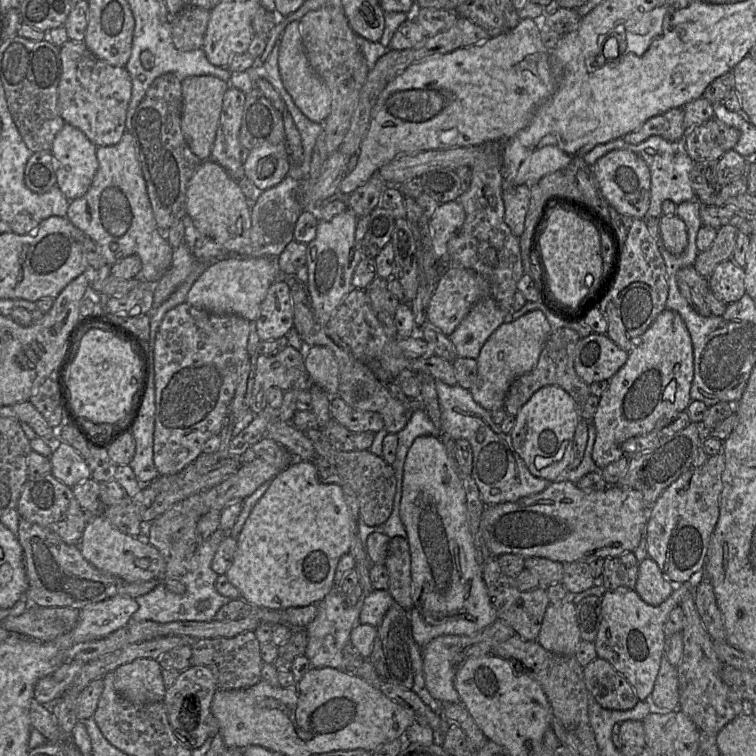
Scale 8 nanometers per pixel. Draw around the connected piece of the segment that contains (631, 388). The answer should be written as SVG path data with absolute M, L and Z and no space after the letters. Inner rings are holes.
M664 309L652 322L652 324L648 327L648 329L644 332L644 334L639 339L639 343L636 345L635 348L633 348L629 354L628 359L626 363L610 378L609 380L609 386L606 391L603 392L603 394L600 396L599 405L597 408L597 411L591 421L591 423L594 425L596 429L596 439L592 451L592 459L595 462L596 466L599 469L602 469L609 465L612 462L615 462L625 456L625 452L622 450L621 445L625 443L627 440L631 438L636 438L638 436L644 436L648 433L651 433L655 428L657 427L658 423L661 420L669 420L673 418L676 414L687 411L687 408L692 401L690 396L690 389L692 385L692 381L694 378L694 356L693 356L693 345L691 341L690 334L687 330L687 327L682 320L681 316L669 309ZM671 381L676 382L676 395L673 402L667 401L663 398L663 391L665 387L671 383Z

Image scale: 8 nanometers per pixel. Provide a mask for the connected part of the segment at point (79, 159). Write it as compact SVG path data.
M65 123L56 135L51 153L56 163L56 185L66 198L74 200L89 190L98 169L97 146L77 127Z

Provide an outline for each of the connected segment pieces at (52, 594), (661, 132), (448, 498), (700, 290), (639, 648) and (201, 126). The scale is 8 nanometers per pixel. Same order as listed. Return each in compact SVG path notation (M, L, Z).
M20 517L17 539L24 551L28 580L26 597L29 605L41 607L69 607L80 610L107 598L129 596L137 598L161 583L159 579L127 582L95 568L81 554L79 546L68 545L56 533Z
M673 108L648 119L639 129L626 134L622 139L629 144L640 144L651 136L660 136L669 142L682 140L686 135L684 112Z
M417 437L406 456L402 476L400 518L411 555L412 637L422 648L441 635L471 635L492 624L497 615L476 560L468 523L466 493L459 466L439 437Z
M694 266L680 268L676 273L678 288L688 304L701 316L711 316L706 301L709 289L708 278L701 276Z
M690 581L675 585L671 595L660 605L652 606L644 602L635 589L607 590L601 598L601 623L594 646L597 657L607 660L623 675L633 687L639 700L649 700L664 655L666 635L663 627L673 608L680 605L686 594L694 594L696 586Z
M210 75L191 76L182 81L181 129L191 151L202 162L211 157L224 95L229 87L230 83Z

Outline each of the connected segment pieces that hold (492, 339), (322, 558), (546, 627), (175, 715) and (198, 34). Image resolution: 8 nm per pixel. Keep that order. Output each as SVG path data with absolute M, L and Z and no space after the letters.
M532 310L513 321L502 323L485 342L477 358L477 376L470 388L475 402L488 411L503 408L511 384L536 367L551 332L550 323L541 310Z
M295 460L276 474L257 501L238 537L233 561L225 575L250 604L267 609L286 609L318 604L336 586L334 574L339 559L349 553L355 521L337 484L319 481L316 467L309 461Z
M571 595L557 603L550 603L538 634L539 644L552 653L574 656L581 640L576 618L576 604L571 601Z
M191 666L180 673L175 683L166 689L163 703L166 708L169 724L179 743L190 751L201 747L208 738L219 732L219 723L211 712L211 703L218 690L211 670L206 666Z
M186 7L171 17L173 43L178 50L202 49L210 11L202 7Z

